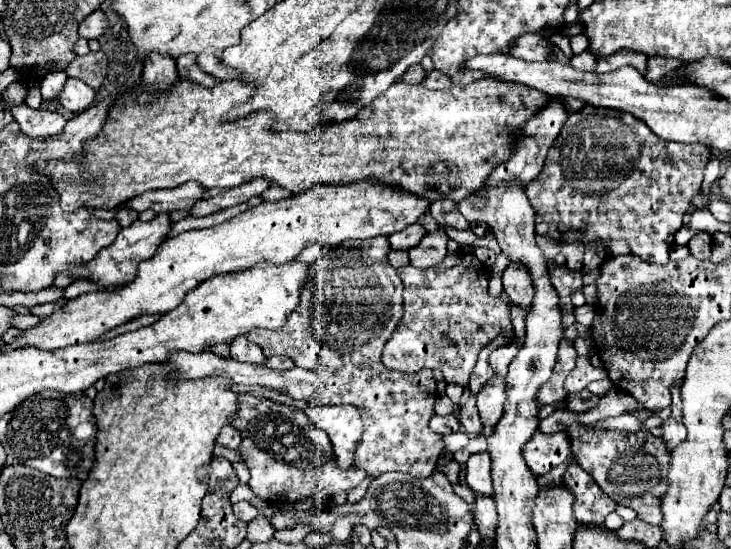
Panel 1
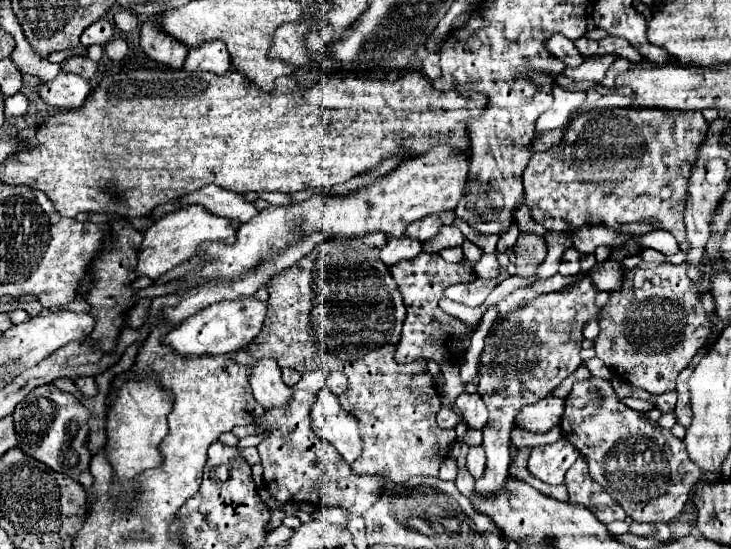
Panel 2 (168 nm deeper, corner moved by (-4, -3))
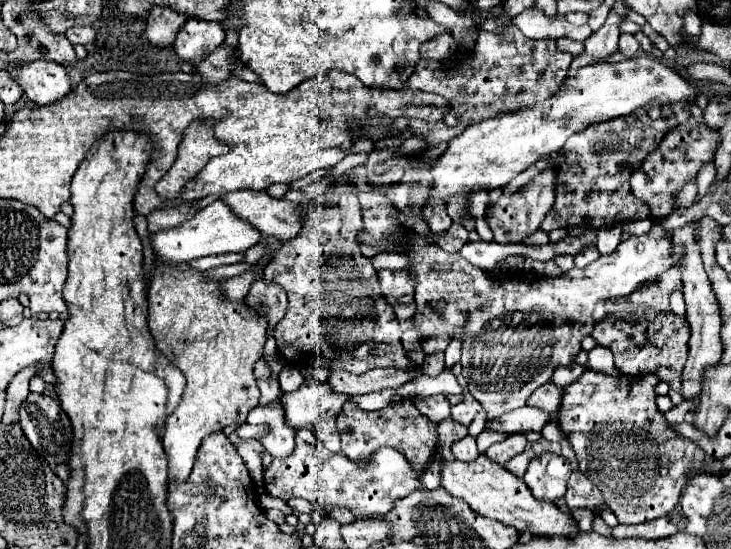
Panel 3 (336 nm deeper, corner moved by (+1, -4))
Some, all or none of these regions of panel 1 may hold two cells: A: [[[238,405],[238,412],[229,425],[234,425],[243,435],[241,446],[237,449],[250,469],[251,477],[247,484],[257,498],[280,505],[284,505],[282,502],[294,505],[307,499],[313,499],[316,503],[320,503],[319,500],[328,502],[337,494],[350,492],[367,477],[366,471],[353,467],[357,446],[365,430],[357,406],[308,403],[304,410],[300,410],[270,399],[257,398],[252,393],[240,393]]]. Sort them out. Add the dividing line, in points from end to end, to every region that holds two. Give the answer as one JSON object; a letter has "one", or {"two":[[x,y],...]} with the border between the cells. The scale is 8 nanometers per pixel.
{"A":{"two":[[303,410],[307,418],[328,436],[336,463],[343,468],[352,467]]}}

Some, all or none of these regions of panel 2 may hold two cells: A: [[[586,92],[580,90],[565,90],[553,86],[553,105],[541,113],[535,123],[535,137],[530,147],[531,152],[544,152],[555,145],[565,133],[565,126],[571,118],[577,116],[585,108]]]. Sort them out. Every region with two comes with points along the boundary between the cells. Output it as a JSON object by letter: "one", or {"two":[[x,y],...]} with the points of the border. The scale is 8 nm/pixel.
{"A":{"two":[[564,128],[549,130],[535,132]]}}

